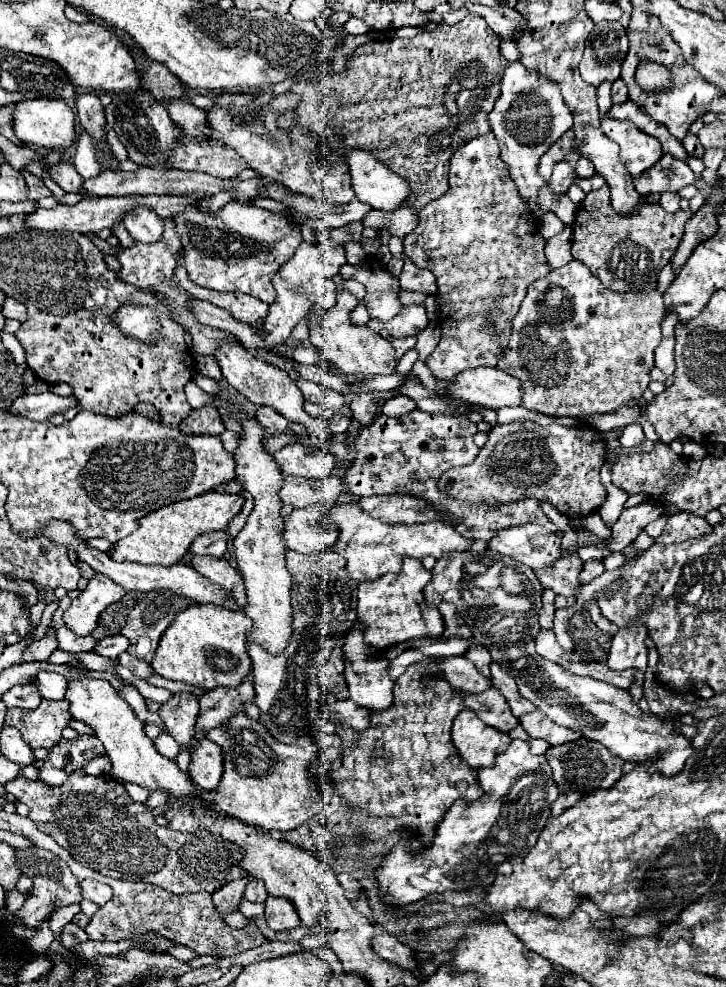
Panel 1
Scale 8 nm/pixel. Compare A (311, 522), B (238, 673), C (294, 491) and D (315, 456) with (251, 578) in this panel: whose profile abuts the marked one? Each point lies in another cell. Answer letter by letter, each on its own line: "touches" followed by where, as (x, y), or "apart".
A: touches (282, 535)
B: touches (253, 623)
C: touches (280, 488)
D: touches (277, 464)

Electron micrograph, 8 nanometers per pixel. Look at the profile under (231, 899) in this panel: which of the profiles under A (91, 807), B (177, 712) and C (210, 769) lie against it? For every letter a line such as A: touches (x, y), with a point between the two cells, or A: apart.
A: touches (229, 882)
B: apart
C: apart

